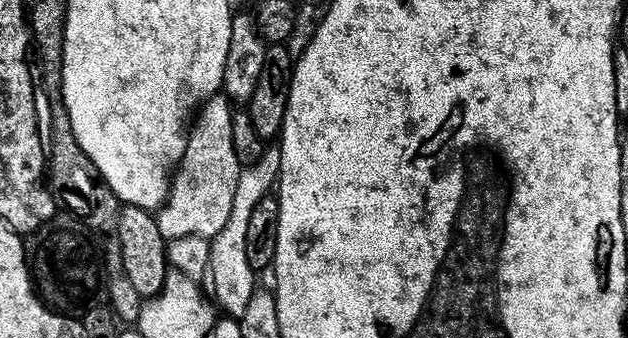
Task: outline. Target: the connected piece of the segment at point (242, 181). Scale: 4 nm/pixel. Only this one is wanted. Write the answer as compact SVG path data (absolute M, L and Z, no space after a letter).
M273 151L263 155L257 166L240 172L229 222L211 241L209 279L214 283L213 291L216 295L214 298L220 310L230 318L240 319L243 317L246 306L249 305L249 300L257 289L257 283L255 283L257 273L249 265L249 259L246 256L246 232L249 230L249 220L253 217L253 210L257 207L258 202L276 188L280 169L281 157L278 152Z

